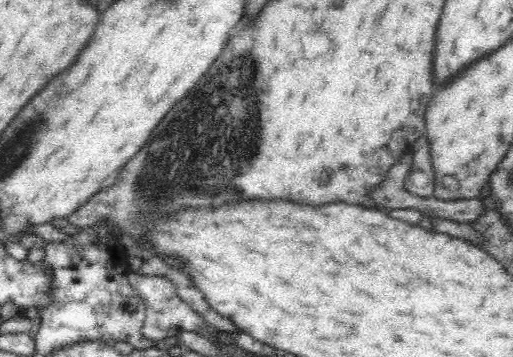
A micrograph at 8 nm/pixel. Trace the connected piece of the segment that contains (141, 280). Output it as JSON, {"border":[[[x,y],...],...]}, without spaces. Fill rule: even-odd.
{"border":[[[129,274],[128,281],[146,306],[143,334],[147,338],[159,341],[178,336],[198,335],[208,341],[216,341],[221,332],[207,325],[206,320],[194,308],[178,295],[177,286],[164,276]]]}

